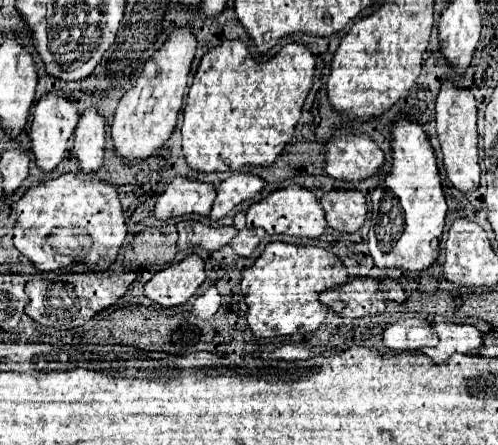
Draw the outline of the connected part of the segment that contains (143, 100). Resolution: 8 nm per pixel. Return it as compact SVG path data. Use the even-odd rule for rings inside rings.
M174 27L164 45L148 61L144 61L136 85L122 95L112 123L112 139L114 149L124 159L124 163L138 163L140 159L154 155L174 131L178 111L182 107L182 97L188 85L188 73L194 53L196 37L192 33L192 27Z

